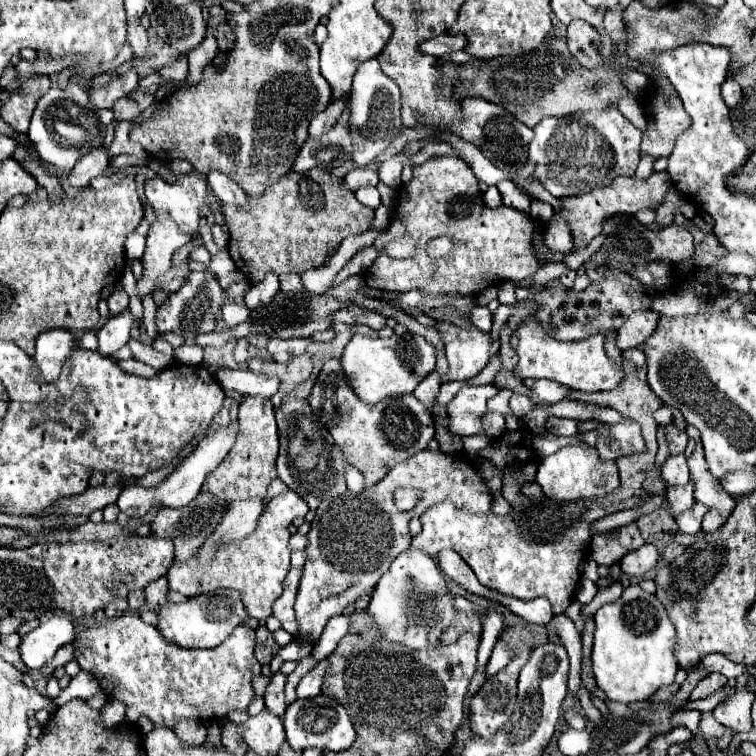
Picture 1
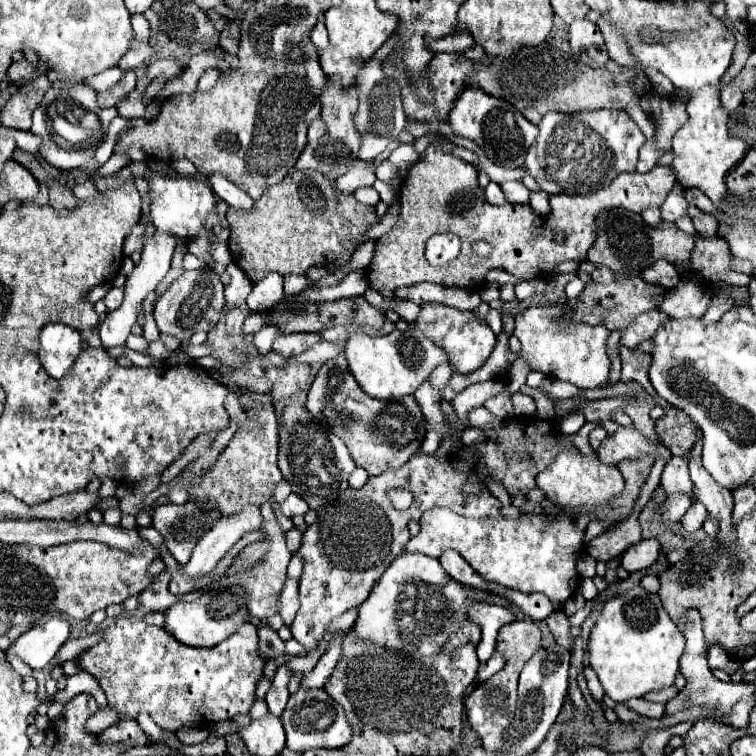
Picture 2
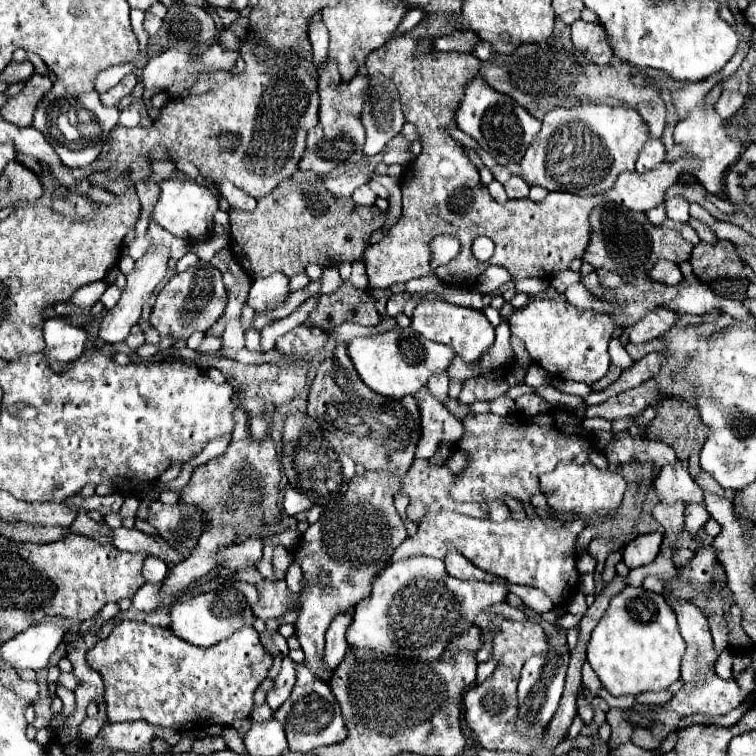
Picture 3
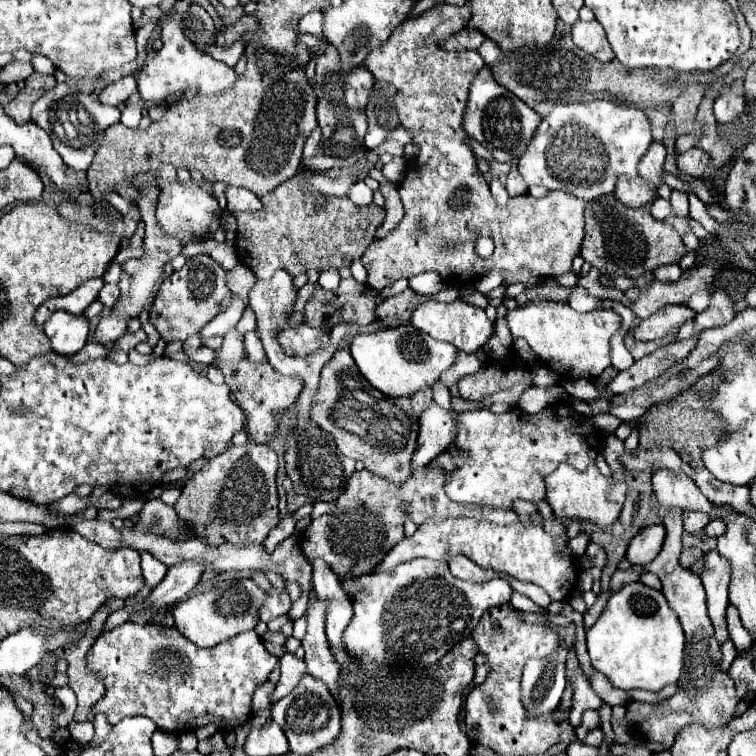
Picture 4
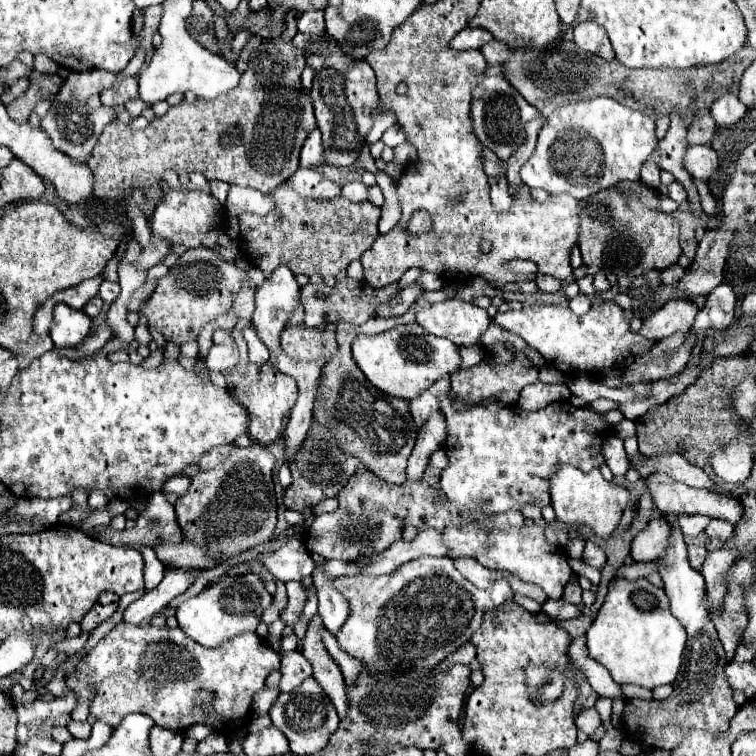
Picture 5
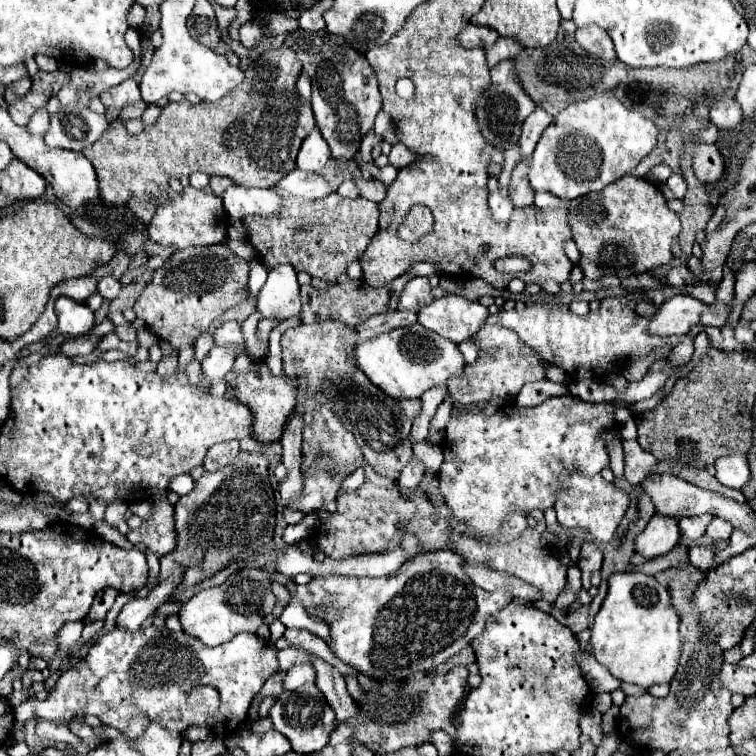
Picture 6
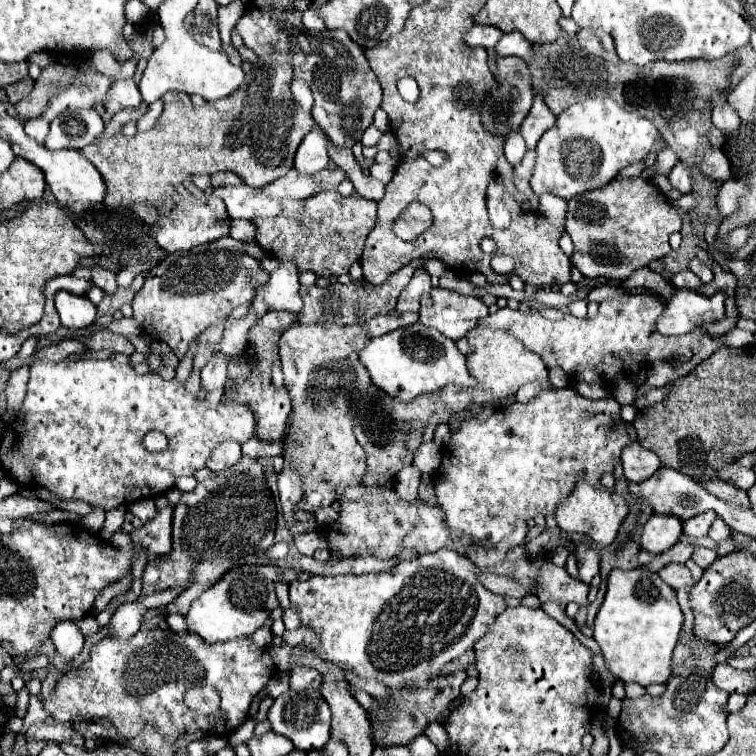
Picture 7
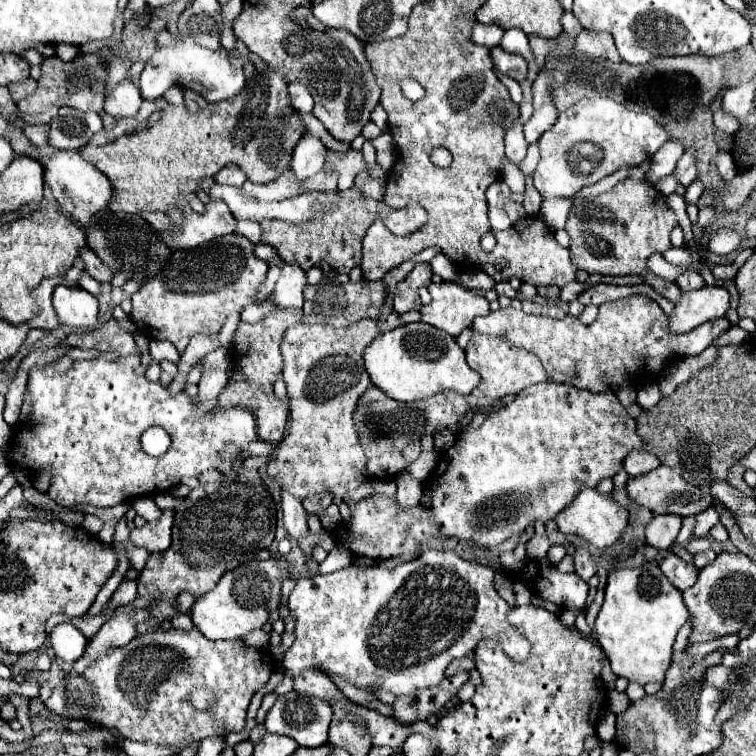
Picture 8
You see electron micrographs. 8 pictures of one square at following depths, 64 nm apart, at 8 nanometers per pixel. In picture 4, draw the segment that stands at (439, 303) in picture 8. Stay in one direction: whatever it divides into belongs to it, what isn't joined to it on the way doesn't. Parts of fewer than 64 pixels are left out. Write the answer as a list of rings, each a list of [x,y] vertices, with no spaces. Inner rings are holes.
[[[428,300],[424,304],[420,304],[418,308],[414,308],[412,312],[412,326],[432,338],[450,342],[452,346],[456,346],[456,350],[466,352],[466,354],[476,354],[478,350],[482,350],[482,346],[486,346],[486,342],[492,338],[494,334],[494,326],[492,322],[486,318],[486,312],[482,308],[470,306],[462,300],[454,300],[450,304],[444,302],[434,302]]]

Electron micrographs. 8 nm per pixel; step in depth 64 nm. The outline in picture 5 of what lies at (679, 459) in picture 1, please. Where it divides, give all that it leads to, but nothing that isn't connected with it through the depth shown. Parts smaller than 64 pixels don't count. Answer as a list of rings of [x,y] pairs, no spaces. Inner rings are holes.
[[[652,474],[646,478],[654,504],[662,514],[704,514],[710,518],[722,518],[732,524],[742,520],[742,504],[734,498],[716,496],[710,490],[686,486],[672,480],[668,474]]]

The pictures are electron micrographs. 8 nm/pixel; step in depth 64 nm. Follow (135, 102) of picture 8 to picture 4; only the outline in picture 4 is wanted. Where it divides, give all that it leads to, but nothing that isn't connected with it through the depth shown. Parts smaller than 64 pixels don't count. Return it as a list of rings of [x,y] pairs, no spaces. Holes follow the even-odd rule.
[[[126,76],[126,78],[106,86],[100,92],[100,102],[102,104],[110,104],[110,106],[118,106],[118,104],[126,102],[132,92],[136,92],[136,78],[134,76]]]

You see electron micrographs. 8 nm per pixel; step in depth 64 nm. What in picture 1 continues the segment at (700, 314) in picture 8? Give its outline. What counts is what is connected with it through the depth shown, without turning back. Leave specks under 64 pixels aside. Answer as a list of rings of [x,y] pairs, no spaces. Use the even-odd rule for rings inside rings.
[[[652,310],[634,312],[632,316],[628,316],[628,320],[622,324],[622,328],[616,330],[616,346],[620,350],[638,348],[656,330],[658,318],[660,318],[660,314],[656,314]]]

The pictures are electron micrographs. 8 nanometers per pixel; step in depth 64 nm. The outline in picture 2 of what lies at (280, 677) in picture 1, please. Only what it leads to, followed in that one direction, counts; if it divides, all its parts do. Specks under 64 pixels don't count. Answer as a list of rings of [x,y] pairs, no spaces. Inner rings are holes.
[[[280,666],[272,678],[272,686],[266,694],[266,704],[268,704],[268,710],[270,714],[274,716],[280,716],[286,708],[286,702],[288,702],[288,682],[290,682],[290,676],[292,672],[286,668],[286,666]]]

